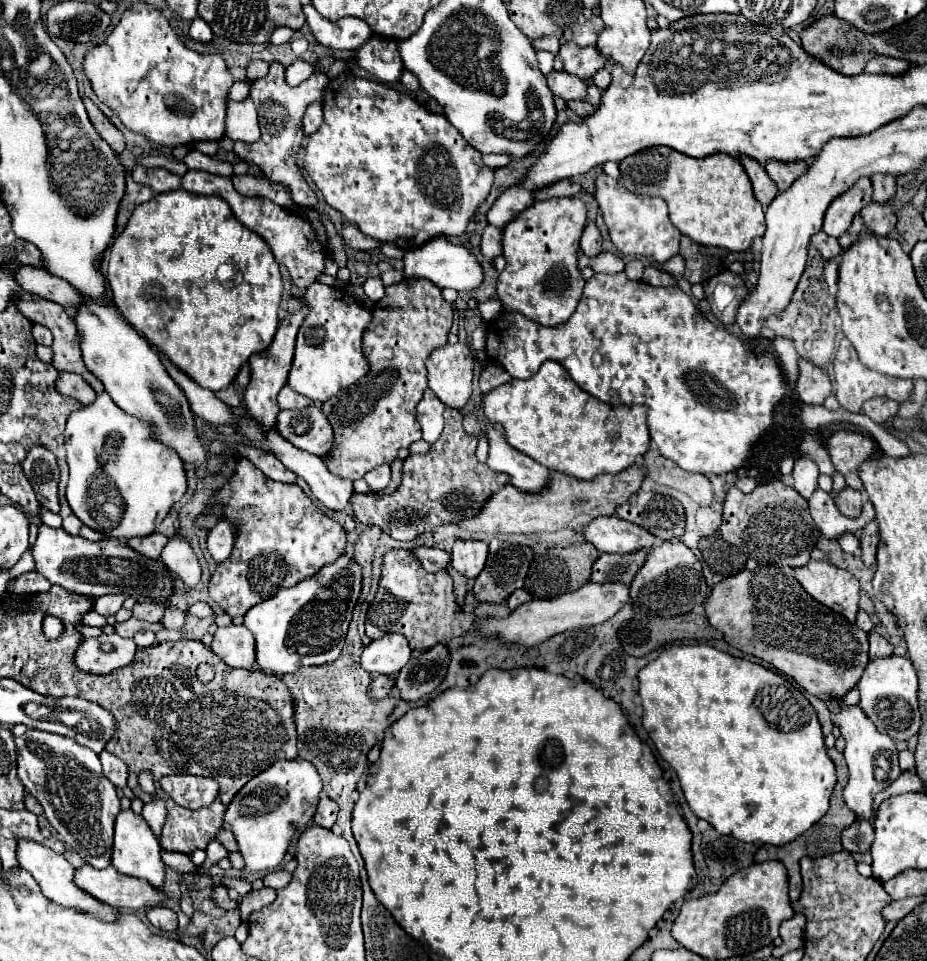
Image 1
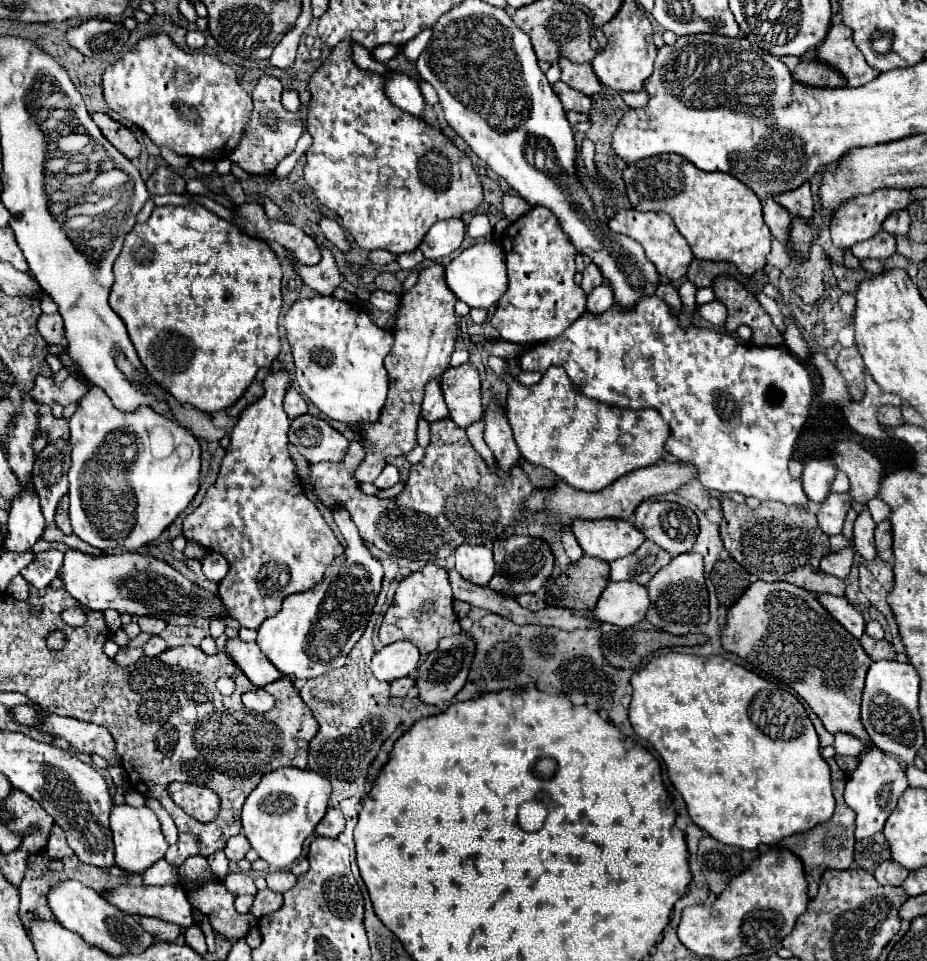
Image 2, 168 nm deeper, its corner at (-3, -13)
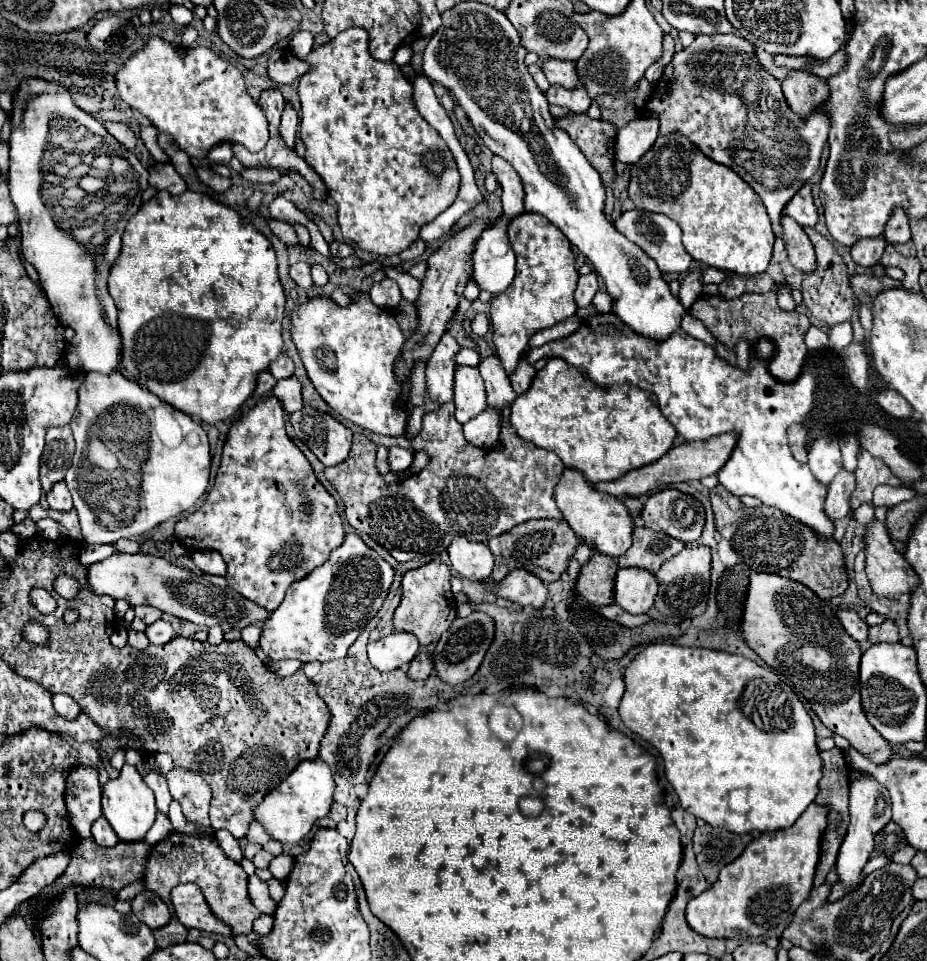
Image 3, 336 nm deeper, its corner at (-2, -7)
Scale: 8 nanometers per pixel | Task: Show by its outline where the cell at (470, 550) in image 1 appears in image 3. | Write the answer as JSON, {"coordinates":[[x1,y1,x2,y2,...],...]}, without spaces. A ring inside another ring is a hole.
{"coordinates":[[452,539,448,545,448,557,452,569,470,581,486,581,494,567,494,555,486,543,472,543,468,539]]}

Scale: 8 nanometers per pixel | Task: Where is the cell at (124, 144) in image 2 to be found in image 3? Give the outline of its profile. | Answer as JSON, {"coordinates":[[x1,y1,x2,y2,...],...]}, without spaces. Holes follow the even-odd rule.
{"coordinates":[[106,123,104,127,108,127,110,135,116,137,126,149,132,151,132,149,136,147,136,135,134,135,134,131,130,129,130,125,126,125,126,123]]}

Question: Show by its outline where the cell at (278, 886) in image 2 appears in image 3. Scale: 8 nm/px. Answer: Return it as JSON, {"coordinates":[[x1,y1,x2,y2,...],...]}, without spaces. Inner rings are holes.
{"coordinates":[[282,853,282,855,278,855,278,857,270,863,270,871,272,871,272,875,274,875,276,879,286,881,288,873,292,871,292,865,294,865,294,857]]}

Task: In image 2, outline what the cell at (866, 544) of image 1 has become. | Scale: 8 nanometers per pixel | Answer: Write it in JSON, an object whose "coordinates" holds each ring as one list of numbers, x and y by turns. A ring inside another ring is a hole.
{"coordinates":[[883,521,875,527,875,549,877,549,877,557,885,563,893,563,893,551,891,551,891,525,889,521]]}

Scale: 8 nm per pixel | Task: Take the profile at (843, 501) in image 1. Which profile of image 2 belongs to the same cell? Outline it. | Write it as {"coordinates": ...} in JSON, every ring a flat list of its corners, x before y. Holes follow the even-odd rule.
{"coordinates":[[865,509,863,513,857,515,853,523,853,547,865,559,875,559,873,529,875,529,875,523,871,519,871,513]]}

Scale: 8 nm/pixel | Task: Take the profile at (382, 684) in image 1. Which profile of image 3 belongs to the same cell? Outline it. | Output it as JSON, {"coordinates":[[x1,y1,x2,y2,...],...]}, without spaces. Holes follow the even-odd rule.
{"coordinates":[[420,651,416,655,416,659,412,659,408,675,410,675,410,679,426,679,432,675,432,671,434,671,432,655,428,651]]}

